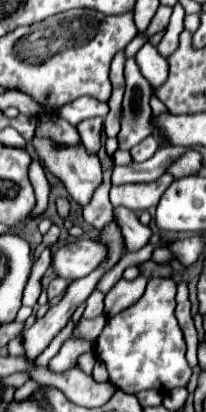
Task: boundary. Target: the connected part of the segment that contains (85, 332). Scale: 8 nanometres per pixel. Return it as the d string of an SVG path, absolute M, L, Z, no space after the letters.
M100 315L92 320L81 318L74 327L73 336L95 341L106 323L106 317Z

